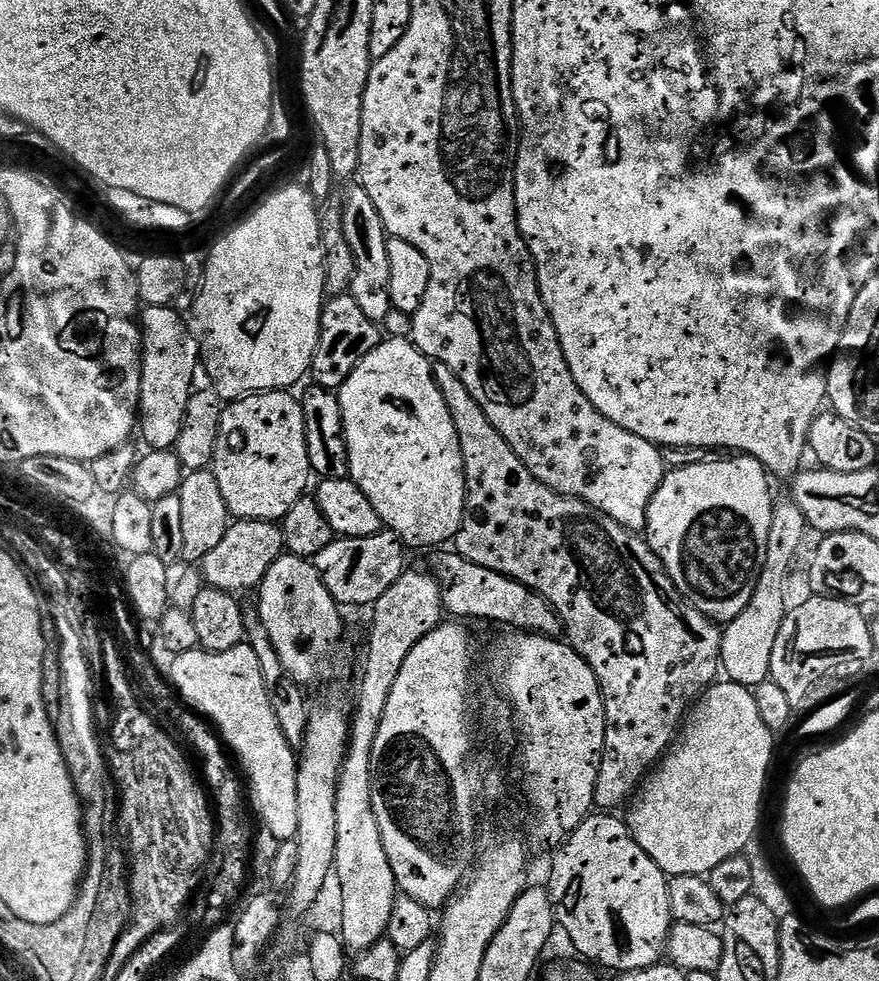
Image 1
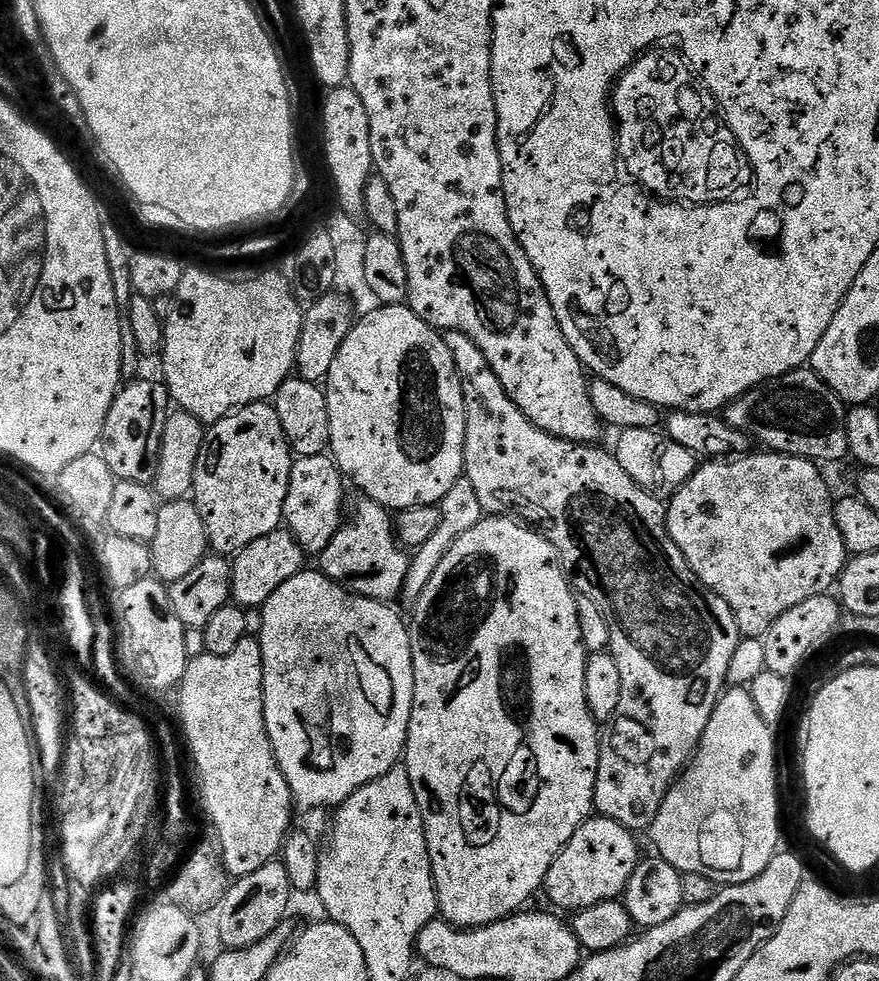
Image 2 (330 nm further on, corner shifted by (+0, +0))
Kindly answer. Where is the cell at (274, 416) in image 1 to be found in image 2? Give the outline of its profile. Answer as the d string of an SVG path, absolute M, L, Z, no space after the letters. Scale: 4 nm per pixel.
M268 402L239 408L236 412L223 416L205 431L202 454L198 454L198 466L194 470L192 496L196 509L202 514L213 553L225 558L235 557L237 552L250 546L250 542L255 542L284 524L284 507L293 459L294 453L286 442L282 422L278 422L275 407Z

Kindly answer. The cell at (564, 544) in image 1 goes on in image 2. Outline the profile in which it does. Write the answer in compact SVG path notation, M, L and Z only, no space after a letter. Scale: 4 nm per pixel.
M457 332L443 333L444 341L446 342L446 350L450 350L450 358L454 358L454 366L458 370L458 378L462 382L462 394L466 402L466 442L464 443L464 476L470 482L470 486L474 486L474 494L478 494L478 502L482 502L485 513L494 516L508 516L511 514L513 517L519 518L524 522L531 522L533 525L538 526L539 531L547 540L552 543L554 550L560 556L560 562L564 566L564 571L568 573L569 581L577 593L586 598L590 598L590 602L595 602L598 610L602 610L602 614L606 614L606 626L610 626L610 646L608 651L611 652L614 662L618 662L618 675L622 678L622 698L618 698L618 710L616 715L610 721L610 727L607 729L606 735L603 737L600 746L600 761L598 762L598 778L596 779L596 789L594 790L594 808L597 813L606 818L610 818L614 822L618 822L629 832L633 834L641 834L640 832L647 833L652 827L654 818L658 818L658 810L662 806L662 802L666 798L666 794L670 790L670 786L678 779L681 772L688 766L689 760L692 755L696 753L696 747L700 745L702 734L706 730L706 722L710 722L710 714L714 714L714 706L720 700L720 693L725 691L728 684L728 671L730 670L730 662L734 658L734 654L738 650L741 642L740 631L738 630L738 622L736 616L730 610L730 606L718 594L714 594L707 588L707 586L694 574L694 570L686 562L686 558L682 554L682 550L678 550L678 546L674 546L674 538L670 538L668 533L668 513L665 505L656 496L651 496L646 490L642 490L642 486L638 486L638 482L634 482L634 478L630 478L630 474L626 474L626 470L622 470L622 466L616 461L615 455L611 451L603 452L600 446L589 446L586 444L575 444L569 440L562 438L554 438L550 434L546 434L546 430L538 430L538 426L534 426L534 422L530 422L526 418L526 414L522 414L522 410L518 410L518 406L510 398L510 394L506 394L506 390L502 386L502 382L498 382L498 374L494 374L494 370L490 366L490 362L486 362L486 358L482 354L482 350L478 350L478 346L474 346L474 342L470 342L470 338L466 338L466 334L458 334Z

